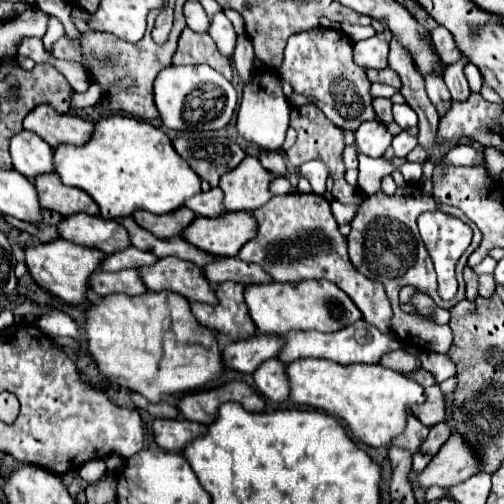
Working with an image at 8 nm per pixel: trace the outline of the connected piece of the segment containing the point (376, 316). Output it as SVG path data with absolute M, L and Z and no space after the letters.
M286 194L270 198L252 216L258 222L258 234L242 246L238 258L254 262L264 268L276 282L300 282L326 278L340 286L362 312L364 320L374 324L380 332L390 332L392 308L384 286L362 276L350 262L346 252L346 238L338 232L338 224L330 212L330 202L318 194Z

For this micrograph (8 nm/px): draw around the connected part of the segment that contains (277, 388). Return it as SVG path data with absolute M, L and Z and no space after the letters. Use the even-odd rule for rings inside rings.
M272 358L262 362L256 372L252 374L256 388L260 390L260 394L264 394L264 398L272 400L272 402L284 402L288 400L288 378L286 378L286 364L282 364L280 360Z

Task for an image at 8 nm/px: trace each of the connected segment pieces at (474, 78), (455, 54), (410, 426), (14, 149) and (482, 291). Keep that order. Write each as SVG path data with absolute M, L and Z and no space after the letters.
M466 64L466 68L464 68L464 74L466 74L466 78L468 78L468 82L470 82L470 90L474 90L474 92L478 92L480 90L480 86L482 86L482 74L480 74L480 70L474 66L474 64Z
M436 26L432 30L432 40L434 40L434 46L436 46L444 64L454 64L456 60L460 60L462 52L458 50L458 46L454 42L454 36L444 26Z
M410 416L406 420L406 430L398 434L398 438L394 438L392 444L408 448L410 452L418 452L418 446L424 442L426 436L428 436L428 428L416 416Z
M26 130L10 138L10 156L14 170L26 178L52 172L52 148L42 138Z
M480 274L478 276L478 294L480 296L490 298L494 294L494 288L496 288L496 284L494 284L492 274Z

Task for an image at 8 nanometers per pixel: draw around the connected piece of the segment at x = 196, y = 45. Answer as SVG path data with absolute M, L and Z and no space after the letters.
M184 28L174 54L174 64L208 64L224 78L232 80L232 64L218 52L216 44L206 32L196 34L190 28Z

